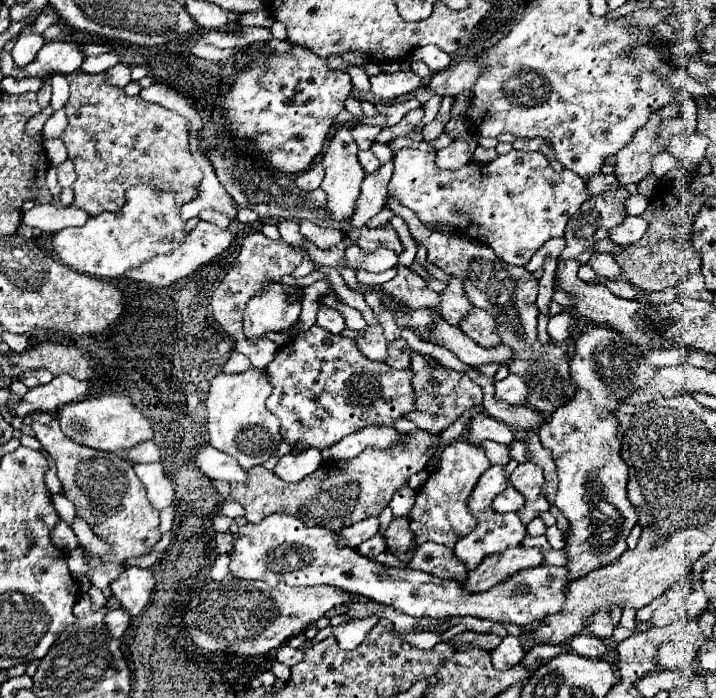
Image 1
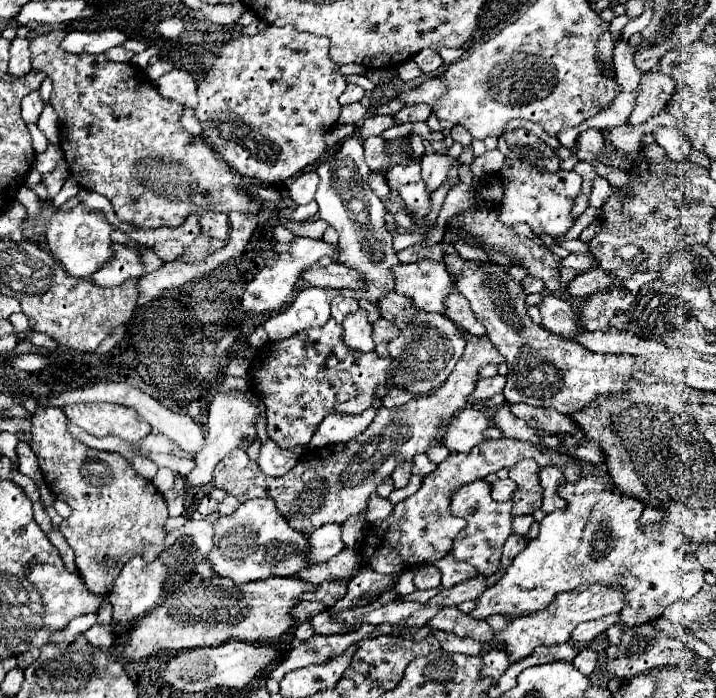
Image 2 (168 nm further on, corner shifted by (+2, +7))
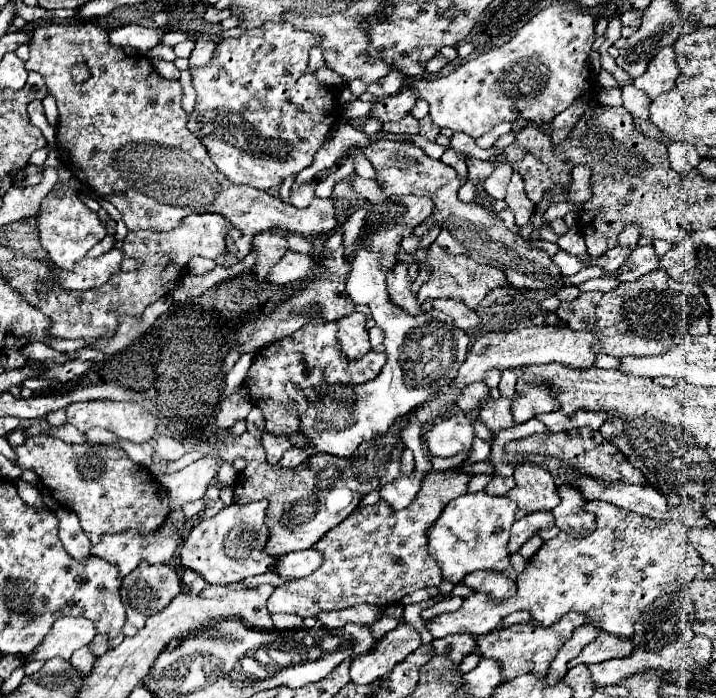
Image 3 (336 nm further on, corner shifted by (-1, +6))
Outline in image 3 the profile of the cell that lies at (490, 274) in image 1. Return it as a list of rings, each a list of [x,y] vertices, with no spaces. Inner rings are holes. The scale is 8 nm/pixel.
[[[525,381],[517,383],[517,393],[511,405],[515,423],[525,423],[537,417],[539,413],[551,413],[557,407],[559,407],[557,399],[545,385],[539,385],[539,383],[535,385],[535,383],[525,383]]]

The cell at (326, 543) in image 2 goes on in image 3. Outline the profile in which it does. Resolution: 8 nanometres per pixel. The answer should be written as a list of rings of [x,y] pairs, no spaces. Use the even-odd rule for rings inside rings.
[[[313,547],[305,551],[293,551],[279,557],[275,565],[275,575],[279,575],[285,581],[301,579],[311,575],[319,565],[321,565],[321,555]]]

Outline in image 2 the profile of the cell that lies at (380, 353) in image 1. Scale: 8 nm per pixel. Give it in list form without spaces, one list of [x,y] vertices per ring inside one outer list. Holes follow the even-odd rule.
[[[358,308],[354,314],[350,314],[344,324],[342,338],[344,342],[360,352],[372,352],[374,350],[374,340],[372,340],[372,324],[368,322],[368,312]]]

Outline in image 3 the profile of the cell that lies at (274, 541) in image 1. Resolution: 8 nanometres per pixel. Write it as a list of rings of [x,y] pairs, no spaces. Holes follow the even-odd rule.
[[[267,501],[247,503],[247,505],[229,505],[221,509],[215,517],[199,521],[187,539],[181,545],[181,565],[199,573],[207,583],[213,585],[229,585],[245,581],[247,577],[273,571],[275,557],[263,553],[267,543],[267,527],[265,527],[265,511]]]

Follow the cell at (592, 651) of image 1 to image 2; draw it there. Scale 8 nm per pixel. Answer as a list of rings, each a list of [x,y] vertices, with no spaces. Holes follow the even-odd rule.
[[[584,648],[576,658],[574,658],[574,666],[580,668],[584,674],[592,674],[592,670],[596,668],[598,662],[598,652],[594,652],[592,648]]]

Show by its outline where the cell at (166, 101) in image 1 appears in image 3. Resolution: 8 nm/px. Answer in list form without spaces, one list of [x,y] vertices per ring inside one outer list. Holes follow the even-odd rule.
[[[197,39],[197,45],[193,49],[193,55],[189,59],[189,65],[205,65],[213,57],[215,51],[217,51],[217,43],[215,41]]]

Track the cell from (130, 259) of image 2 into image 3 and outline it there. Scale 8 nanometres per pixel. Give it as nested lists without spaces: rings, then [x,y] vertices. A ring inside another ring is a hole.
[[[111,249],[99,257],[83,257],[77,263],[77,269],[73,269],[73,273],[65,273],[65,269],[55,267],[53,275],[57,277],[61,287],[69,291],[85,291],[103,285],[113,273],[119,273],[121,259],[123,253],[119,249]]]

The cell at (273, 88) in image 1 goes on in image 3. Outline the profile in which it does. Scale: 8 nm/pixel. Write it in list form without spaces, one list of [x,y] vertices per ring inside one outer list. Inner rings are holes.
[[[265,23],[245,31],[241,37],[219,43],[217,55],[203,67],[189,67],[197,91],[197,105],[189,115],[187,129],[199,137],[219,167],[221,175],[235,183],[247,183],[255,189],[279,187],[285,177],[297,175],[313,163],[313,155],[323,145],[339,117],[339,105],[325,85],[307,69],[309,49],[319,45],[319,37],[293,29],[289,23]]]

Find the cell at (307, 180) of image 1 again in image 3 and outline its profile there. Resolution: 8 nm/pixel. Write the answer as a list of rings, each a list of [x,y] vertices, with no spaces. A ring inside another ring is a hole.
[[[303,183],[295,191],[291,191],[289,203],[293,207],[307,207],[309,201],[313,199],[313,195],[315,195],[315,185],[313,183]]]

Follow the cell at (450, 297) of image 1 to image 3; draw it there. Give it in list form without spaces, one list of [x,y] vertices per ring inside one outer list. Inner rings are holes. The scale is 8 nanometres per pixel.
[[[397,263],[393,273],[389,275],[387,281],[387,289],[389,289],[389,297],[391,301],[405,309],[409,315],[417,315],[421,313],[419,305],[417,305],[417,297],[413,295],[413,285],[407,281],[407,263]]]

